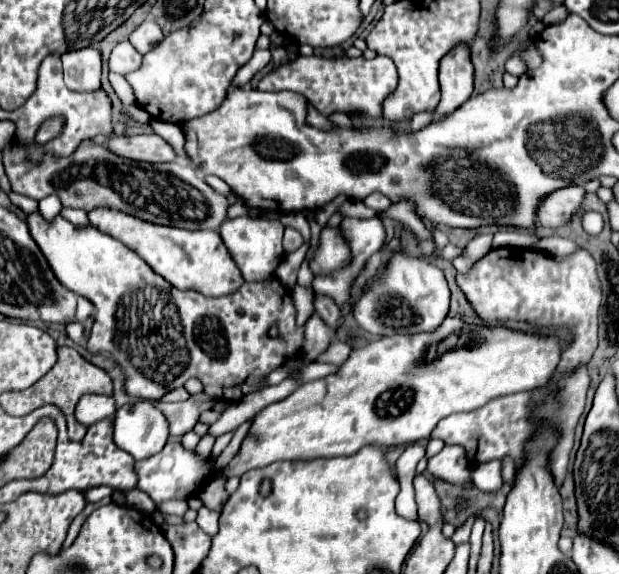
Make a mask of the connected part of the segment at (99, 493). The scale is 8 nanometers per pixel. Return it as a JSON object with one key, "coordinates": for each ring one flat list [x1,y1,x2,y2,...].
{"coordinates":[[92,487,92,489,88,489,86,493,84,493,84,497,86,497,86,501,88,503,96,503,96,501,100,501,100,499,104,499,104,497,110,497,114,493,114,489,110,489,110,487]]}

